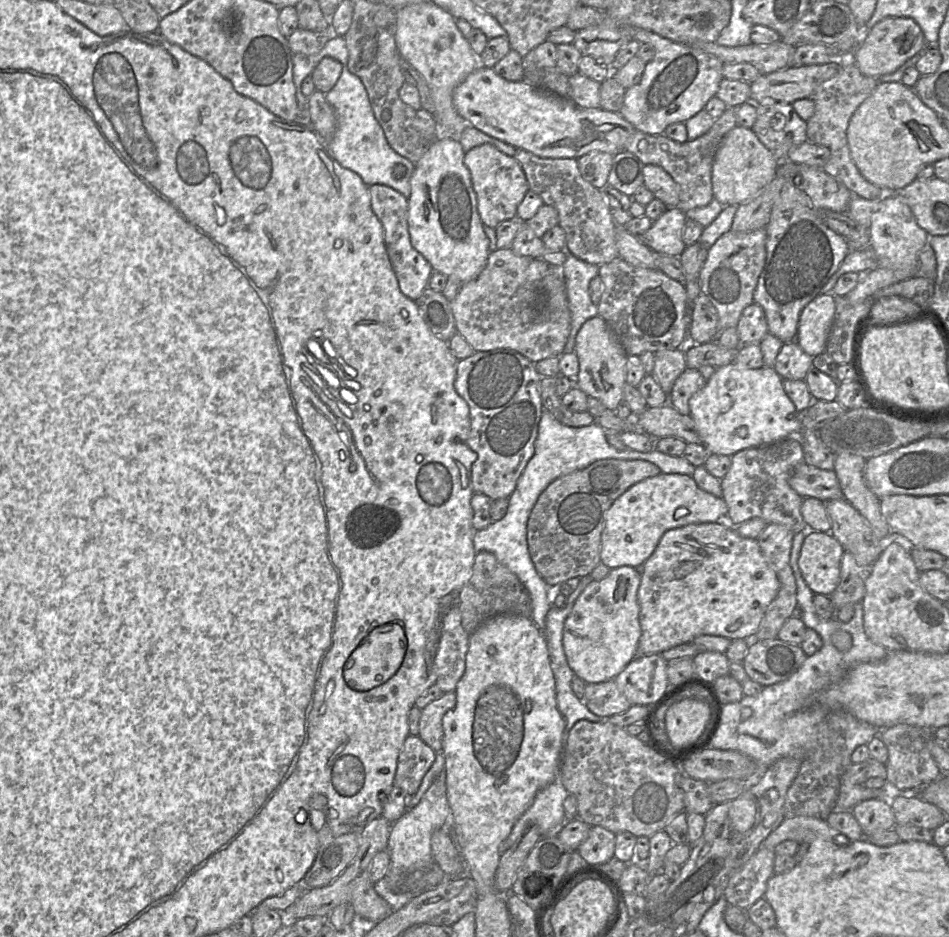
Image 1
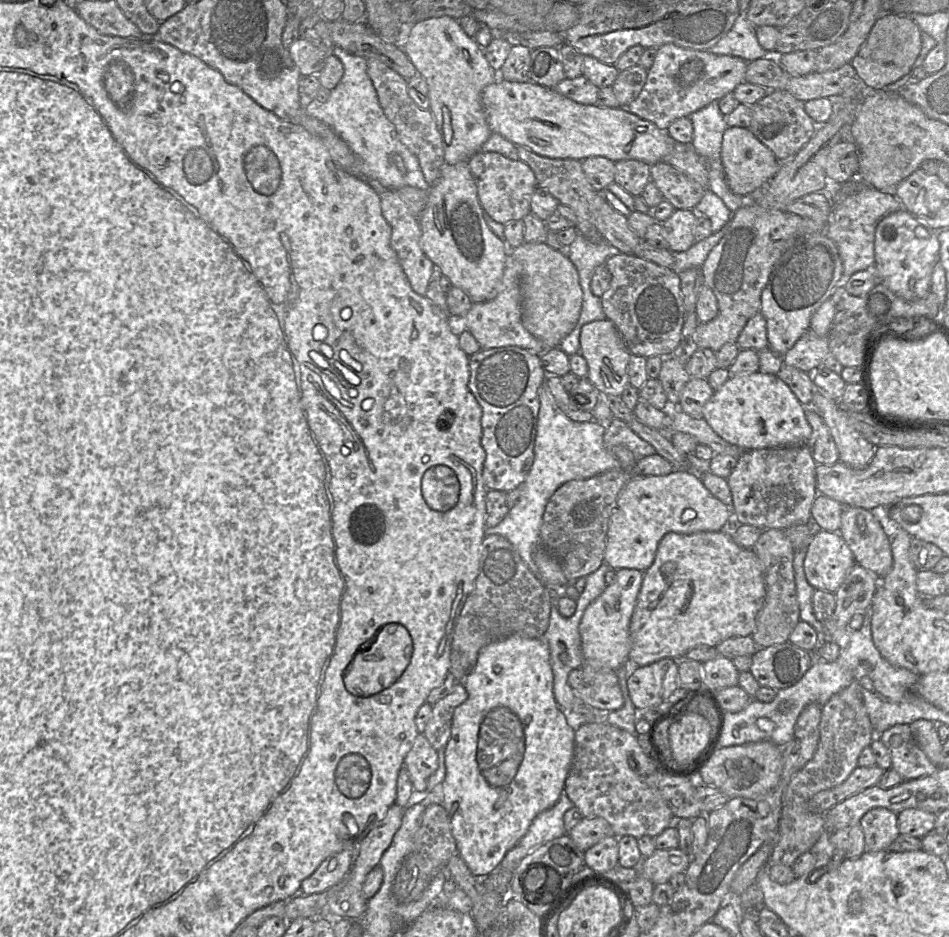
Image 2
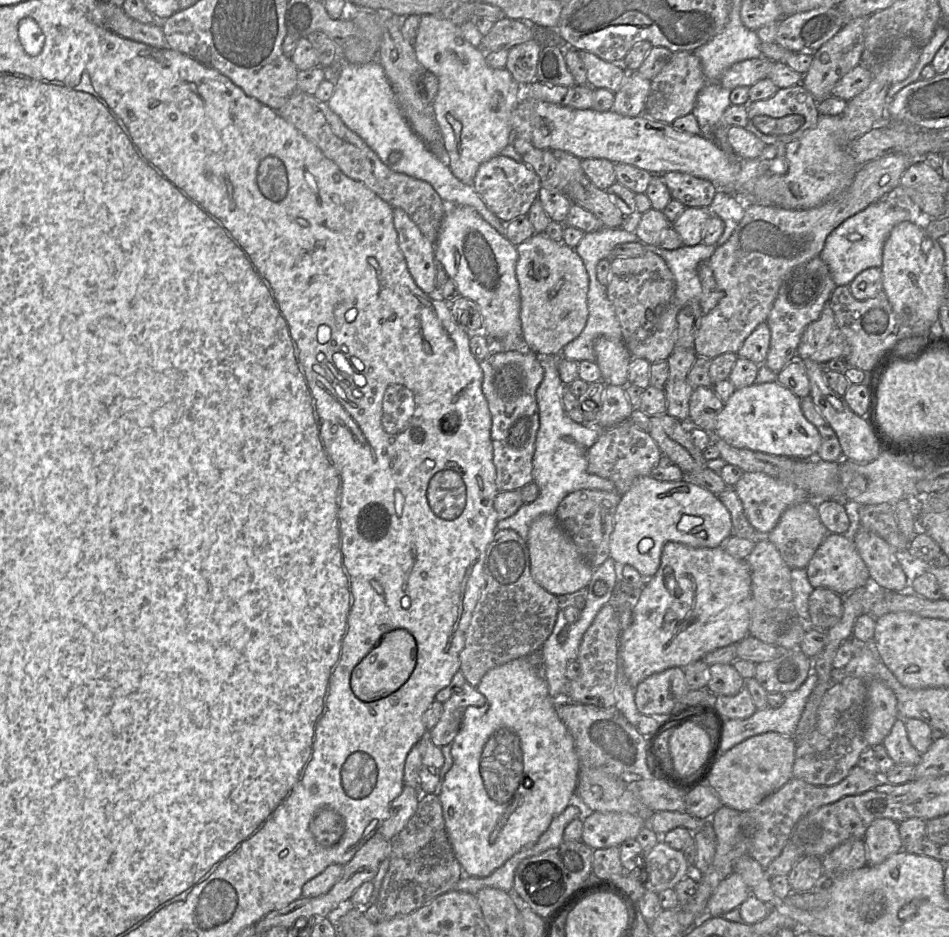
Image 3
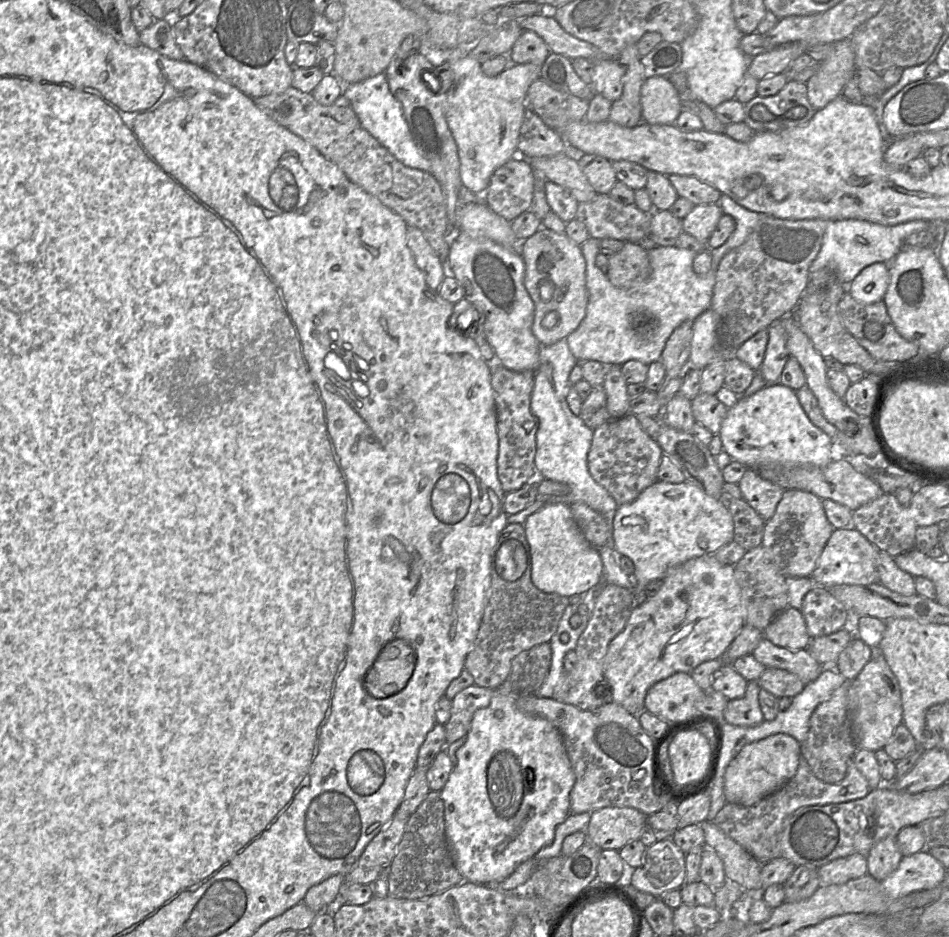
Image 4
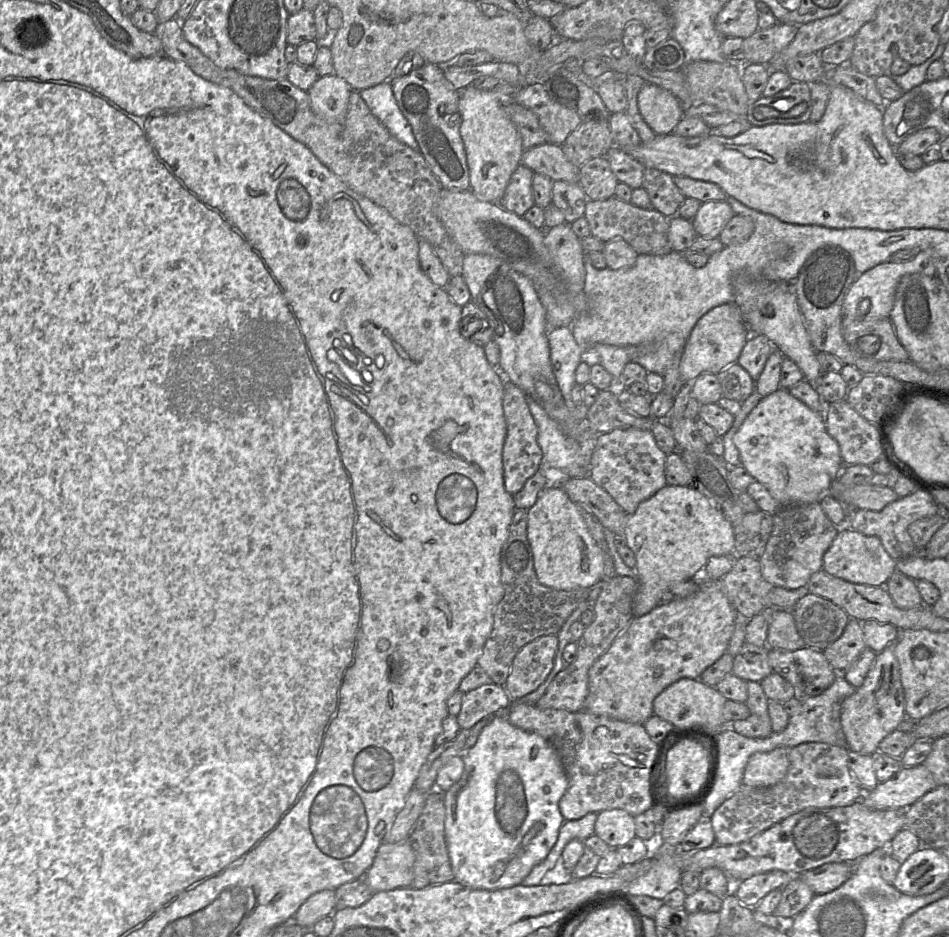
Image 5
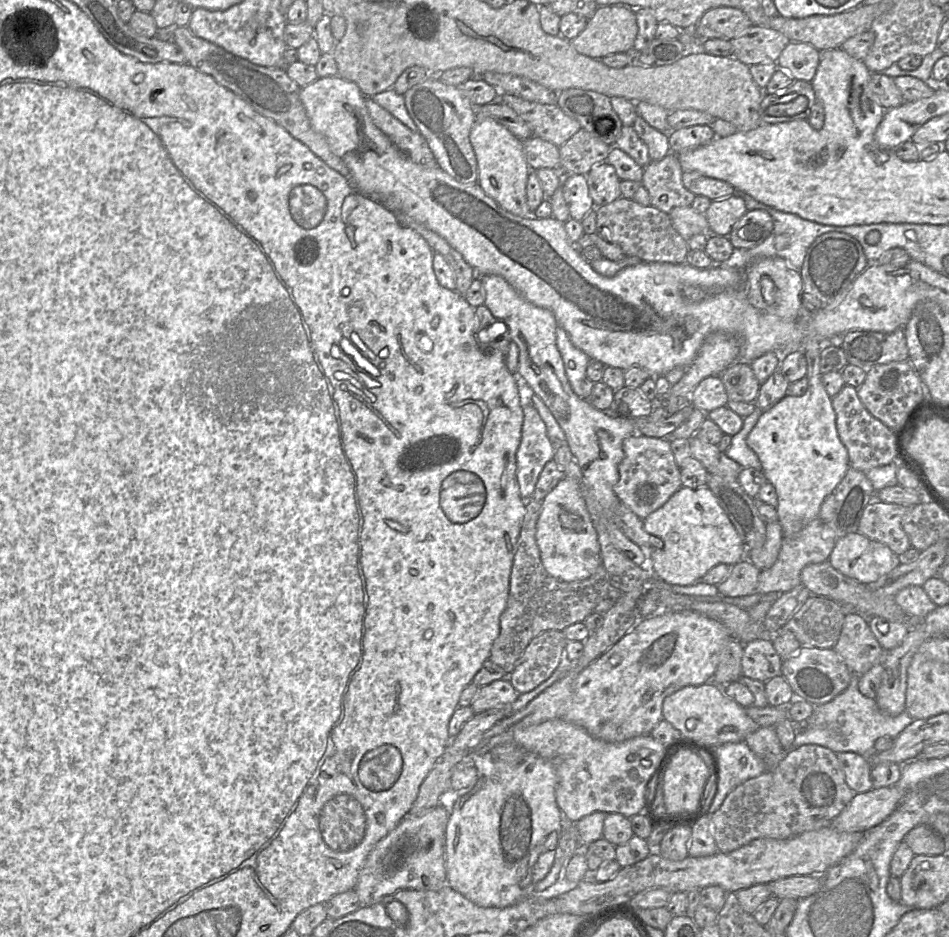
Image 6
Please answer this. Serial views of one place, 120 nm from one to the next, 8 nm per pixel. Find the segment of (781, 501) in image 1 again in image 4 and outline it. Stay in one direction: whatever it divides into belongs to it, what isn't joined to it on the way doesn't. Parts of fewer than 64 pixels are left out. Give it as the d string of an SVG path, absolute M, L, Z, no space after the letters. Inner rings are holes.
M747 469L738 483L742 498L761 516L768 521L775 513L785 489L764 479L755 469Z

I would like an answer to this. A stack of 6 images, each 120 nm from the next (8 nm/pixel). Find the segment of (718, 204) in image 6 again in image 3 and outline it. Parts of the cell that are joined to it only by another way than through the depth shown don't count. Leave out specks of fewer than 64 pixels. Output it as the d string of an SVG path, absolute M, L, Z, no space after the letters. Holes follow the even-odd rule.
M689 207L671 223L671 227L680 235L683 246L695 246L702 243L702 231L710 216L708 208Z

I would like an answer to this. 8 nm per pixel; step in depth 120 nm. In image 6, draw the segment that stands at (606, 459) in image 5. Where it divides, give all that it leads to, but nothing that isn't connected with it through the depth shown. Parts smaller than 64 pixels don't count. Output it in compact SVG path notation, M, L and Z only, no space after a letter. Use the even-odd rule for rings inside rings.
M632 435L623 441L623 452L614 492L623 504L643 520L682 487L680 468L675 462L670 442L665 438Z

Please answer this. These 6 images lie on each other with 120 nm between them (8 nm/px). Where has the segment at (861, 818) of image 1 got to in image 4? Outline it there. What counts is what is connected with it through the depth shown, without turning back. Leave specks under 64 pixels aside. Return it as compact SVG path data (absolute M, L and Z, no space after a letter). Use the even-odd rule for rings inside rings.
M888 836L875 844L867 854L867 875L882 881L898 868L902 858L896 837Z

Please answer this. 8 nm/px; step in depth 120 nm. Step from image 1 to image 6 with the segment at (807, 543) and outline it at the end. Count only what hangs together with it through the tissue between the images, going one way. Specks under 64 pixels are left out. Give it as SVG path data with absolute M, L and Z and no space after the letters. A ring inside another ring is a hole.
M859 532L849 533L837 539L828 561L840 573L863 584L877 581L900 564L899 556L886 544L872 540Z

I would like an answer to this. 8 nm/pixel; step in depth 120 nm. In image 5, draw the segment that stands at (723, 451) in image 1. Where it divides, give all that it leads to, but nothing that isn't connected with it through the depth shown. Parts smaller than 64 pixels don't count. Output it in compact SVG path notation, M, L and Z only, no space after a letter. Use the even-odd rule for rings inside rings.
M779 388L763 397L735 433L733 442L740 454L740 465L767 488L779 508L819 502L844 468L839 445L827 432L822 415L792 396L788 389Z

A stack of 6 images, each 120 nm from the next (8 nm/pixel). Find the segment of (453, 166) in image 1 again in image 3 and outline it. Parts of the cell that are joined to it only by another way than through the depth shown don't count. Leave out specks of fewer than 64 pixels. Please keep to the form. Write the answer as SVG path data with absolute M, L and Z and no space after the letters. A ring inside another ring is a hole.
M448 206L434 244L434 254L437 263L442 265L448 278L456 283L460 296L475 302L479 307L483 319L482 333L489 340L498 343L497 350L527 350L520 321L520 290L515 273L518 259L516 246L511 244L505 235L497 232L473 208Z

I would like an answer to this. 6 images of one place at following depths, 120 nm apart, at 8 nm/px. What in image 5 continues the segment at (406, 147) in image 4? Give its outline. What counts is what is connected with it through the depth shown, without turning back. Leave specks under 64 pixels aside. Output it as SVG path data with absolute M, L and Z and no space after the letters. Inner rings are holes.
M384 81L373 87L359 91L360 96L372 114L400 142L418 150L411 125L398 107L392 86Z

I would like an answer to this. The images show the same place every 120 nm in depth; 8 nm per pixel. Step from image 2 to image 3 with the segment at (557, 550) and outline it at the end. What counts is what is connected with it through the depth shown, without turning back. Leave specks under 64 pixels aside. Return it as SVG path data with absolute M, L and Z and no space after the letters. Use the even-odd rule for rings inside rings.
M577 490L564 497L554 513L562 529L593 569L598 568L609 558L610 535L614 528L614 515L620 498L621 495L616 491Z

